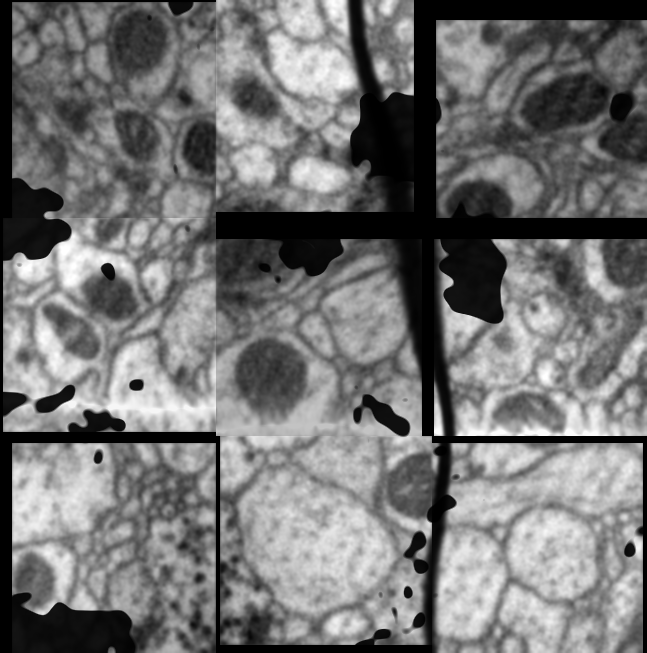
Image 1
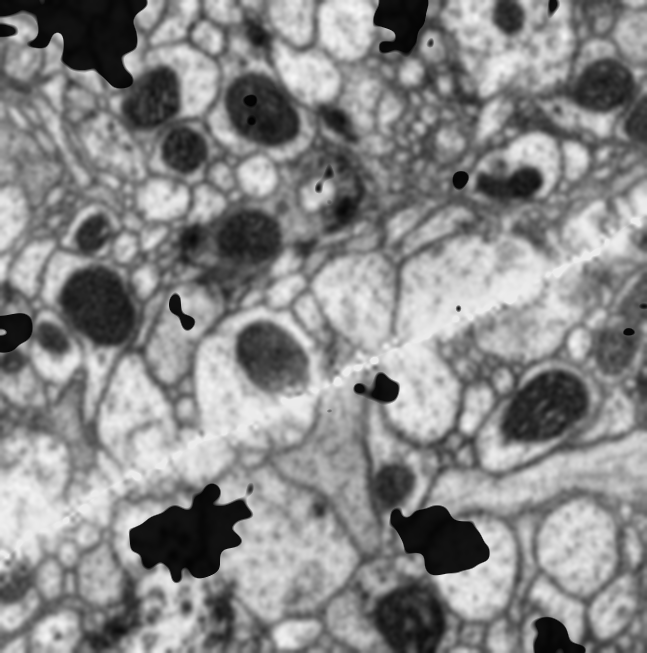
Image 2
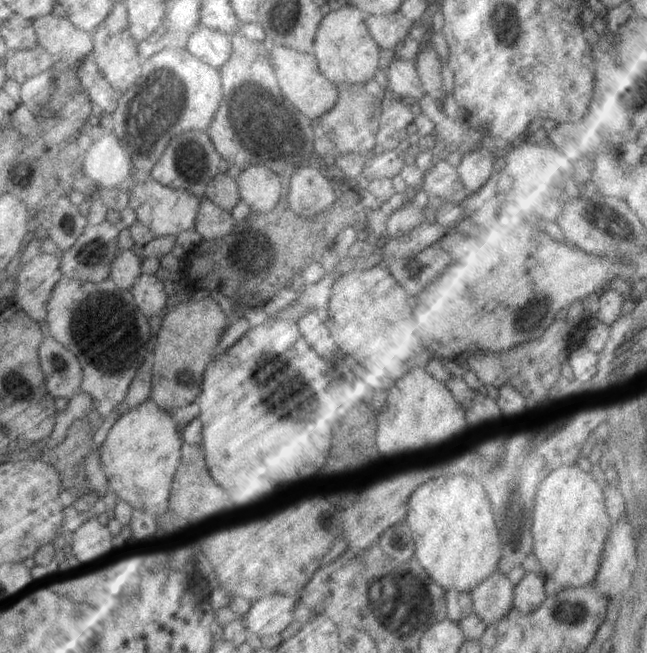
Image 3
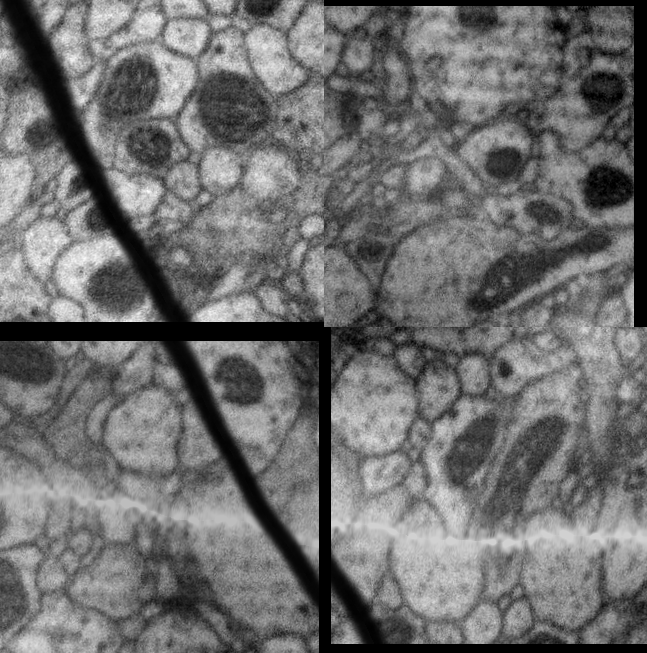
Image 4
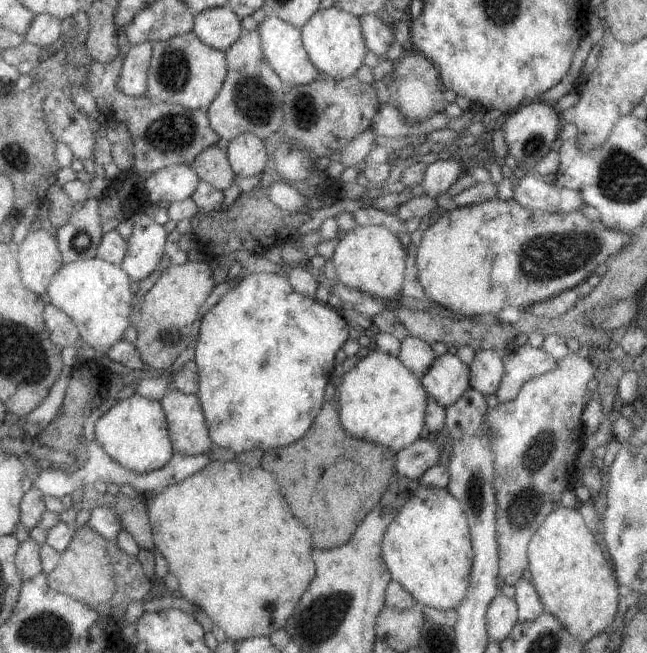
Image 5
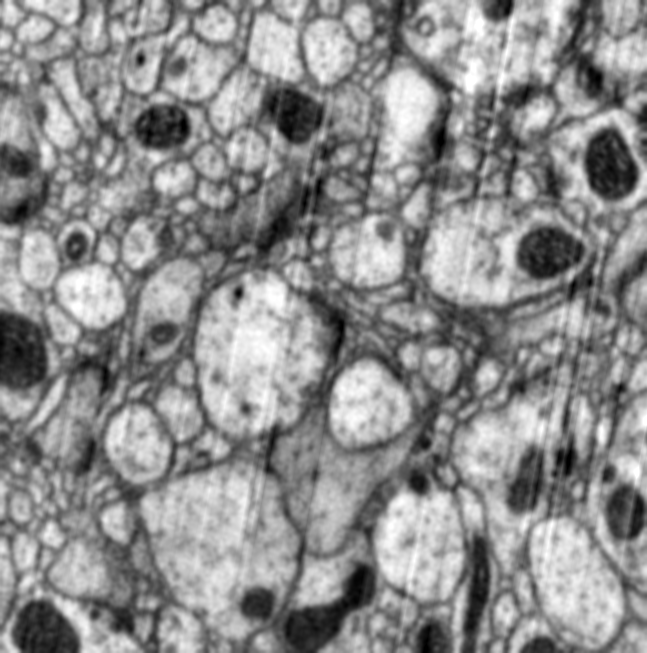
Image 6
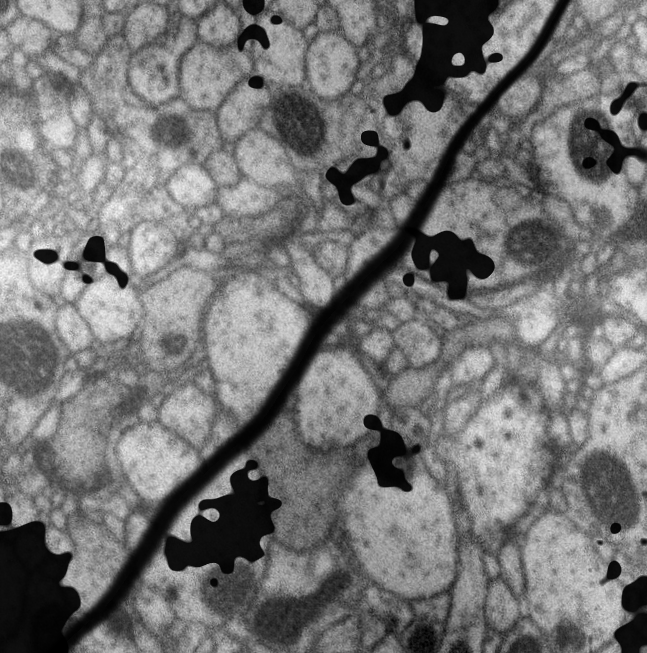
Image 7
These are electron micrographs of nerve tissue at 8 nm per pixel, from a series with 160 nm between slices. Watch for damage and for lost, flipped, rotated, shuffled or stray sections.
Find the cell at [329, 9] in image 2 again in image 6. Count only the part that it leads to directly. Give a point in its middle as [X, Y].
[330, 52]

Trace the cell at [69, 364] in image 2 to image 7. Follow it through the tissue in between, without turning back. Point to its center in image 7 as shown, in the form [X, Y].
[77, 332]

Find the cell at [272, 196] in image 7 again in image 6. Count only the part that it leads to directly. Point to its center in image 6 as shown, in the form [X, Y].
[216, 197]

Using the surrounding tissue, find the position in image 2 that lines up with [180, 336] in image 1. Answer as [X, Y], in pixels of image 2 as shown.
[171, 346]

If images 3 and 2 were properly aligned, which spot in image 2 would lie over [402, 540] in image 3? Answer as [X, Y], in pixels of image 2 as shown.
[413, 570]

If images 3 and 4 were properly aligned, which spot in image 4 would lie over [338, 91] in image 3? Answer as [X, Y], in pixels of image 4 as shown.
[320, 72]

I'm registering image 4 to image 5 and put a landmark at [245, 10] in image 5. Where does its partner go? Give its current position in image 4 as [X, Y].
[218, 14]

